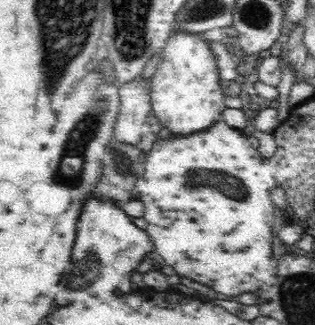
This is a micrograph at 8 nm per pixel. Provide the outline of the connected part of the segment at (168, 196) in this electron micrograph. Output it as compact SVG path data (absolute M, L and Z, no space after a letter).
M223 121L215 122L207 129L192 133L188 136L168 136L165 139L156 140L152 149L144 156L141 164L142 175L135 182L134 189L139 194L141 203L145 205L143 219L147 221L147 233L149 233L152 248L155 249L155 253L169 267L173 267L179 278L187 277L191 281L197 281L197 283L207 285L207 287L210 287L213 291L217 291L217 293L223 293L223 295L239 295L240 293L254 293L275 275L277 260L273 256L272 237L273 228L278 220L279 212L269 196L269 190L273 189L275 185L273 187L267 187L267 183L271 181L269 179L269 173L271 171L267 171L269 169L267 165L263 167L263 159L265 157L261 157L259 150L253 148L253 145L249 143L247 136L243 134L242 130L229 127Z

